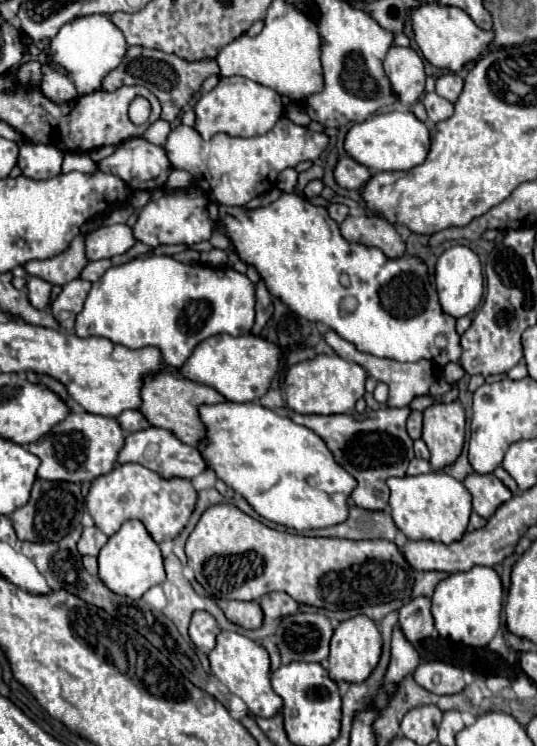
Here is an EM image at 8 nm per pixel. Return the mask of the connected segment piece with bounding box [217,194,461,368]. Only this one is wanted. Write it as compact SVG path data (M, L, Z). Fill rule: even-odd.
M281 194L281 198L277 198L273 204L255 210L221 204L217 228L235 246L241 262L255 266L273 298L281 300L295 314L333 328L357 350L397 362L417 362L425 358L437 368L445 366L447 362L457 362L457 356L461 356L455 318L441 310L425 264L419 258L405 256L391 260L379 248L347 242L339 232L339 224L329 216L325 206L313 206L307 198L295 194ZM439 334L447 336L447 346L441 350L435 346L435 338Z

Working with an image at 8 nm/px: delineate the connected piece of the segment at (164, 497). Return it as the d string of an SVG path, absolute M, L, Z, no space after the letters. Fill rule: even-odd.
M119 464L109 474L95 478L87 494L87 510L105 536L113 536L125 520L137 518L145 524L147 532L157 544L175 538L185 528L195 502L197 492L191 480L161 478L157 472L141 464Z

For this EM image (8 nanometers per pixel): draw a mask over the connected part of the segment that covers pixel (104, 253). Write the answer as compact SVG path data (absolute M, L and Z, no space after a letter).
M127 224L101 226L89 234L85 234L85 254L89 260L111 258L127 252L135 244L133 232Z

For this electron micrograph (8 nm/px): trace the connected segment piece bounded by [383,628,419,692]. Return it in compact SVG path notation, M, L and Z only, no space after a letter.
M399 628L393 630L393 640L391 640L391 662L385 674L385 692L393 692L393 684L397 680L403 680L407 674L413 672L419 664L419 654L417 650L405 640Z

